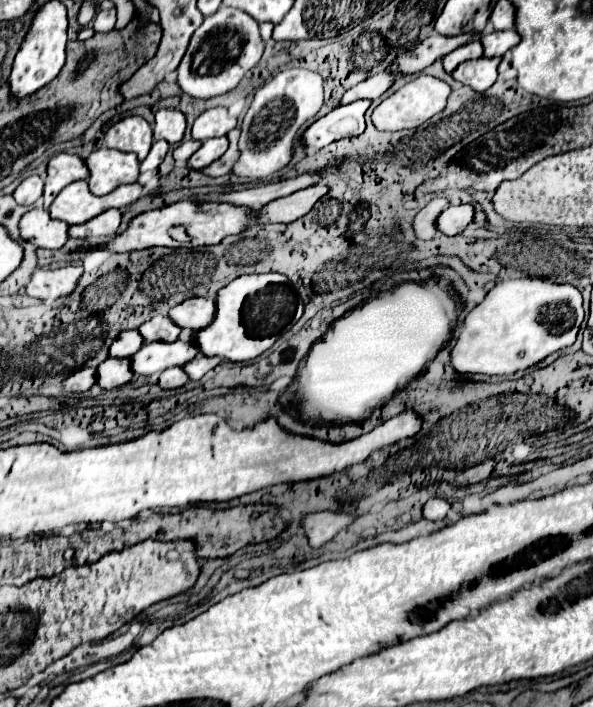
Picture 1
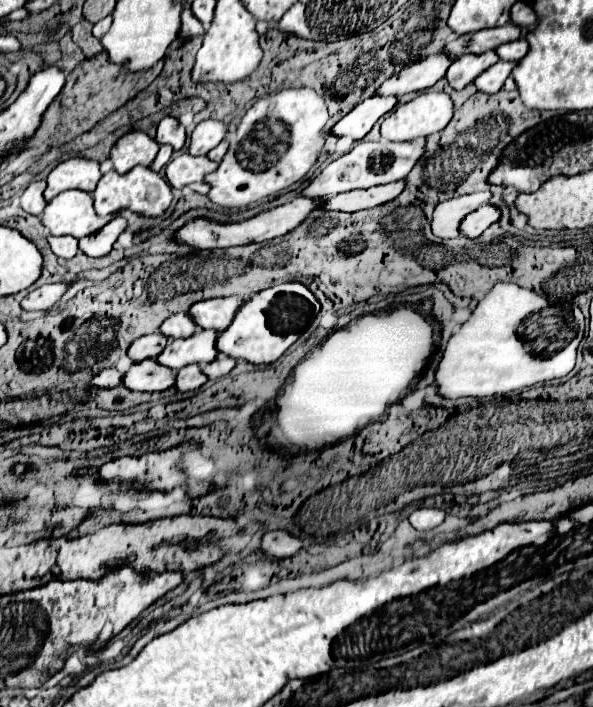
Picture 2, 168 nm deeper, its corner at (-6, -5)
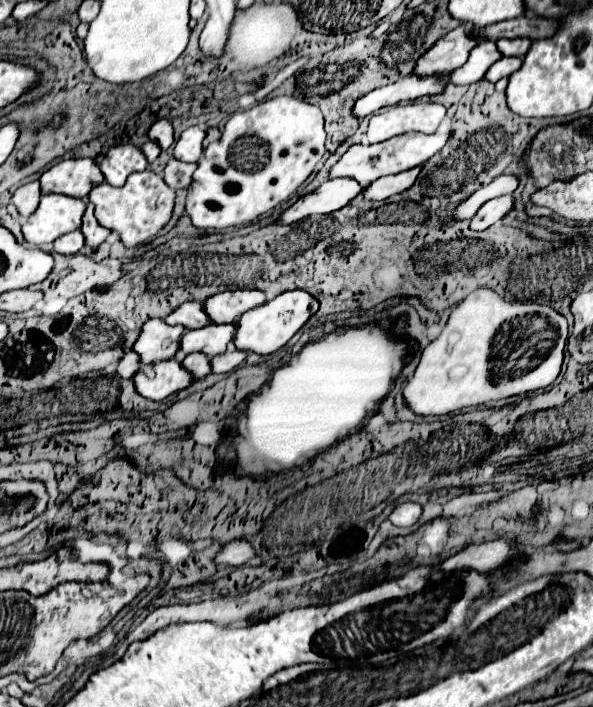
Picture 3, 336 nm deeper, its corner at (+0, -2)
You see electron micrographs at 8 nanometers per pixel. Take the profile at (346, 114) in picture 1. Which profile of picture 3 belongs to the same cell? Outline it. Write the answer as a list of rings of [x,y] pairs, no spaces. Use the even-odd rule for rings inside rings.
[[[408,75],[396,83],[374,89],[368,95],[360,97],[354,105],[354,113],[356,113],[356,117],[362,119],[362,117],[366,117],[366,115],[370,115],[382,107],[388,107],[388,105],[438,95],[444,91],[446,83],[448,83],[446,75],[428,75],[428,77]]]

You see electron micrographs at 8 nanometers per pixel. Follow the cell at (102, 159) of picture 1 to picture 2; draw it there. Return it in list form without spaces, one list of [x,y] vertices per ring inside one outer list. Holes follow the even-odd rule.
[[[138,166],[138,168],[132,168],[126,174],[118,174],[114,170],[106,172],[100,178],[96,190],[92,192],[92,198],[94,198],[94,208],[100,216],[106,216],[106,214],[112,214],[112,212],[122,212],[122,210],[128,210],[128,208],[132,212],[140,212],[140,214],[146,214],[146,216],[162,216],[164,210],[172,202],[172,192],[170,192],[168,182],[162,180],[158,172],[154,172],[146,166]]]

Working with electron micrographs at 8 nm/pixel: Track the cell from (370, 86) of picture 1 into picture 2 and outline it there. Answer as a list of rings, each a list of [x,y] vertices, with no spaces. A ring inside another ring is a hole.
[[[438,52],[422,62],[402,68],[398,74],[390,76],[374,94],[378,96],[400,96],[406,92],[420,92],[434,86],[452,64],[452,56]]]

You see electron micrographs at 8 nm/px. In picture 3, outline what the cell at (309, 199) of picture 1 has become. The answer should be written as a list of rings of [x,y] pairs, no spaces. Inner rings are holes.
[[[422,165],[414,167],[414,169],[408,169],[404,173],[398,173],[398,175],[388,175],[388,177],[380,177],[378,181],[370,183],[366,189],[364,189],[364,197],[366,199],[374,199],[374,201],[384,201],[388,199],[390,195],[396,195],[396,193],[402,193],[406,189],[410,189],[420,173]]]

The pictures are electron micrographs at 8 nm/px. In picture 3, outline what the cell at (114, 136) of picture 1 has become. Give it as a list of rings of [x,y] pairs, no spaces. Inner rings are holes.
[[[134,145],[112,147],[106,153],[104,161],[100,163],[100,171],[102,171],[106,183],[114,185],[114,187],[124,185],[124,181],[128,179],[130,173],[144,171],[144,169],[148,169],[148,161],[146,161],[144,153]]]

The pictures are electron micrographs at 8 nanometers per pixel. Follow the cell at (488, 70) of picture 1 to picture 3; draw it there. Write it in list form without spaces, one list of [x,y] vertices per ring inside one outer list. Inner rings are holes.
[[[502,57],[500,61],[496,61],[496,63],[488,69],[488,73],[484,75],[484,79],[496,83],[496,81],[502,79],[502,77],[510,77],[514,71],[520,69],[520,65],[522,65],[522,57]]]

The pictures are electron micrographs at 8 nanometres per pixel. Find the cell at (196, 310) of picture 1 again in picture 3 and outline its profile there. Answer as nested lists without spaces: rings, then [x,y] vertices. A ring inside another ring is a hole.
[[[244,289],[244,291],[224,291],[206,299],[204,307],[208,317],[214,323],[232,323],[242,313],[264,305],[266,295],[258,289]]]

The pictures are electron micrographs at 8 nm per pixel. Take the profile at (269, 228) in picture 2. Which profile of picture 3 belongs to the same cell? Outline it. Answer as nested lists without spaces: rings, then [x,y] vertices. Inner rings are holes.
[[[336,177],[326,183],[322,183],[316,191],[302,195],[290,209],[286,209],[280,217],[282,223],[294,223],[300,219],[306,219],[310,215],[326,215],[334,213],[342,207],[346,207],[350,201],[354,201],[364,187],[350,177]]]

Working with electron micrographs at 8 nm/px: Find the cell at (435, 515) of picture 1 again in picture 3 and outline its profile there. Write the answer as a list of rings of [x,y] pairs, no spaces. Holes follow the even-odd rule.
[[[400,503],[390,513],[390,521],[398,527],[412,527],[418,523],[418,517],[422,513],[422,507],[418,503]]]

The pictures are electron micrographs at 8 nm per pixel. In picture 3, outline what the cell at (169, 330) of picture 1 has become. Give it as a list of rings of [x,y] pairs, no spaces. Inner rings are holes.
[[[186,301],[176,311],[172,311],[164,321],[170,325],[184,325],[188,329],[198,329],[210,323],[204,311],[204,303],[198,303],[198,301]]]

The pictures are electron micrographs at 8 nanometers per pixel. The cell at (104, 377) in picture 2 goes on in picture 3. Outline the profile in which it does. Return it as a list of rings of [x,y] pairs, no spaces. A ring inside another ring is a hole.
[[[136,351],[126,353],[118,365],[118,375],[124,379],[132,379],[138,371],[140,371],[140,355],[136,355]]]

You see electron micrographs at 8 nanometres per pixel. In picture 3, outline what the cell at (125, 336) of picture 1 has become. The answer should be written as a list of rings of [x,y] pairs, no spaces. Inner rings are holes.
[[[148,319],[142,325],[142,333],[134,343],[134,351],[140,355],[142,363],[158,363],[172,359],[180,349],[180,337],[184,333],[182,325],[168,325],[164,319]]]

